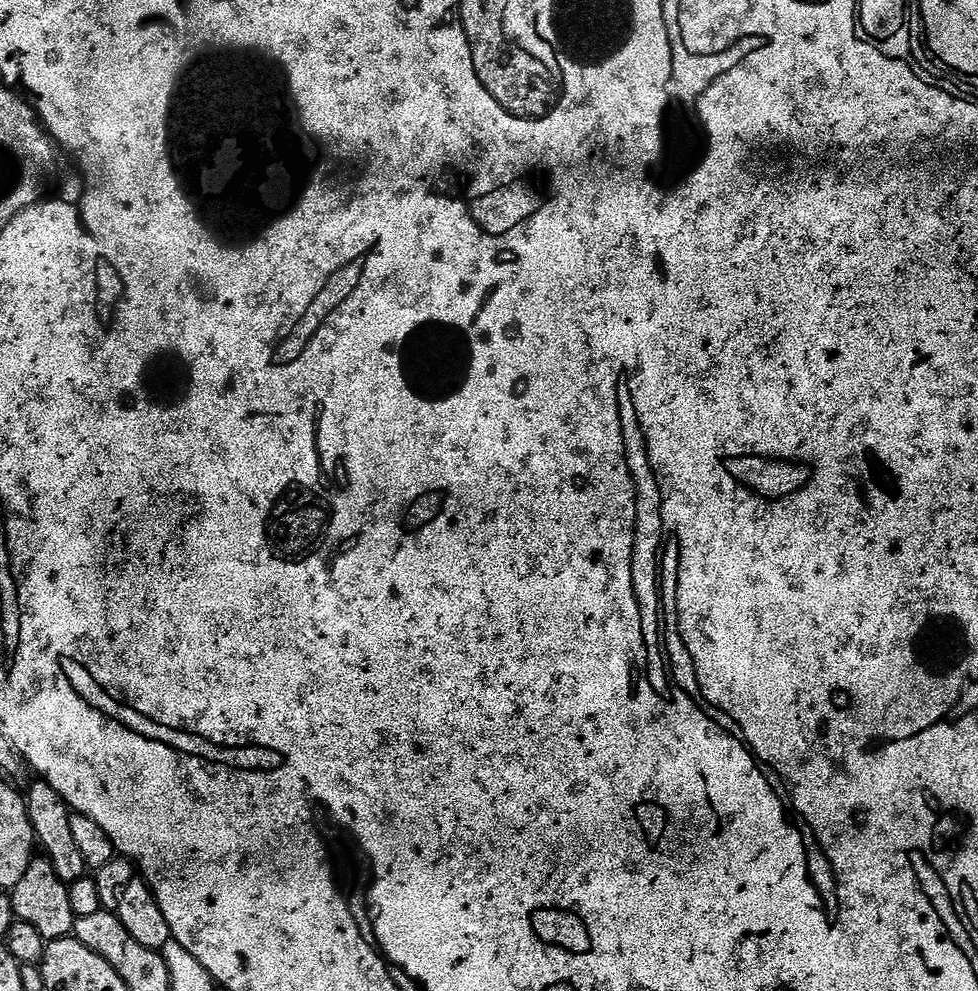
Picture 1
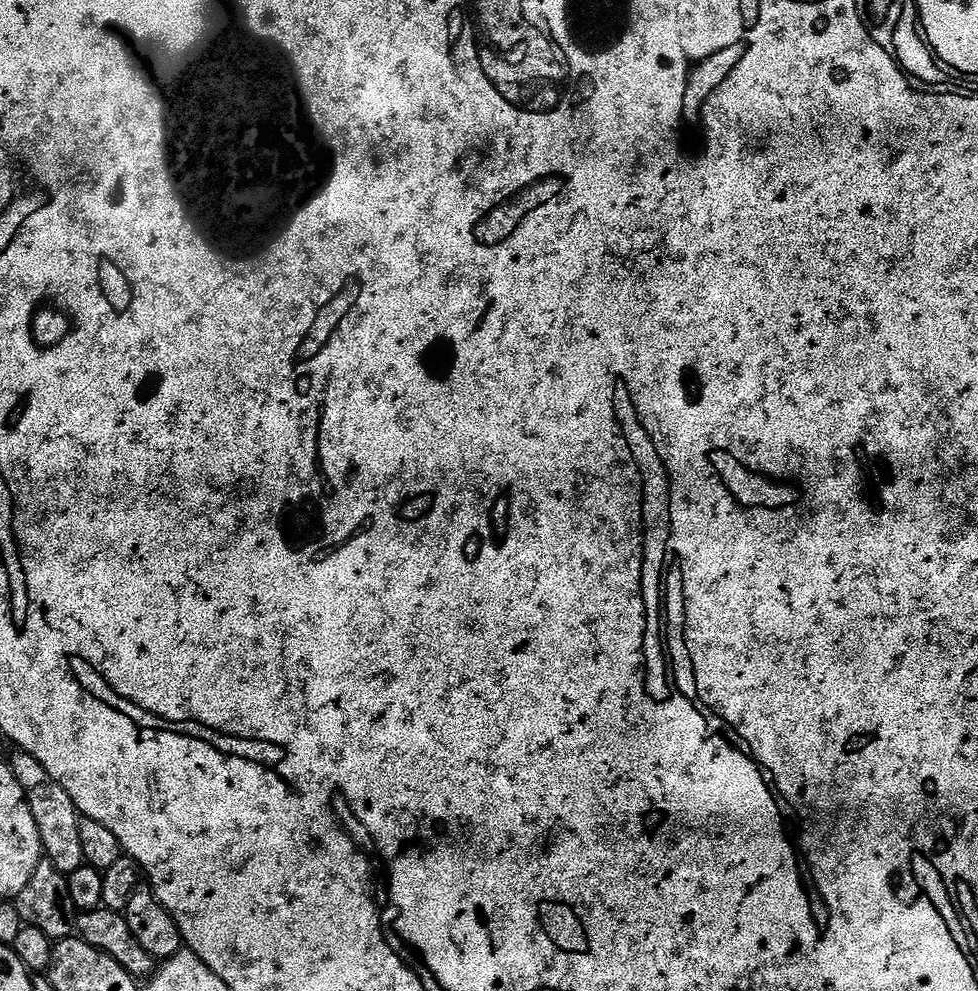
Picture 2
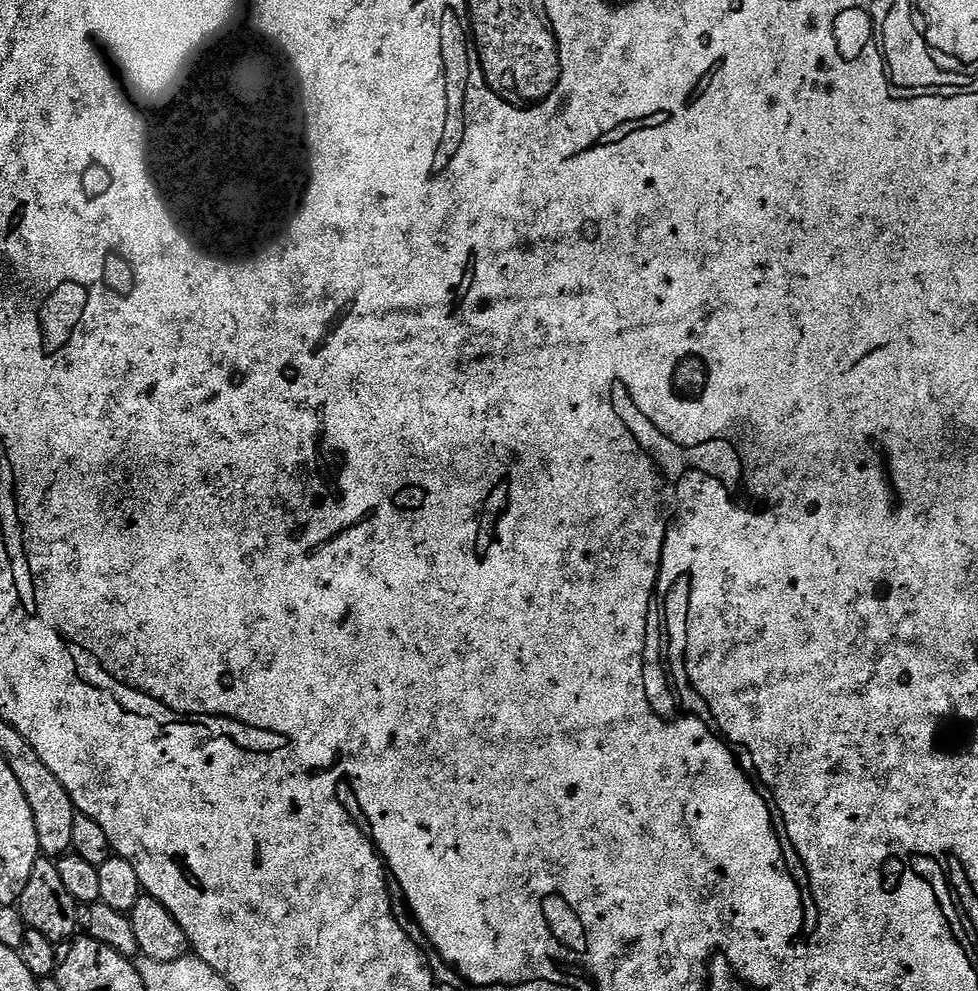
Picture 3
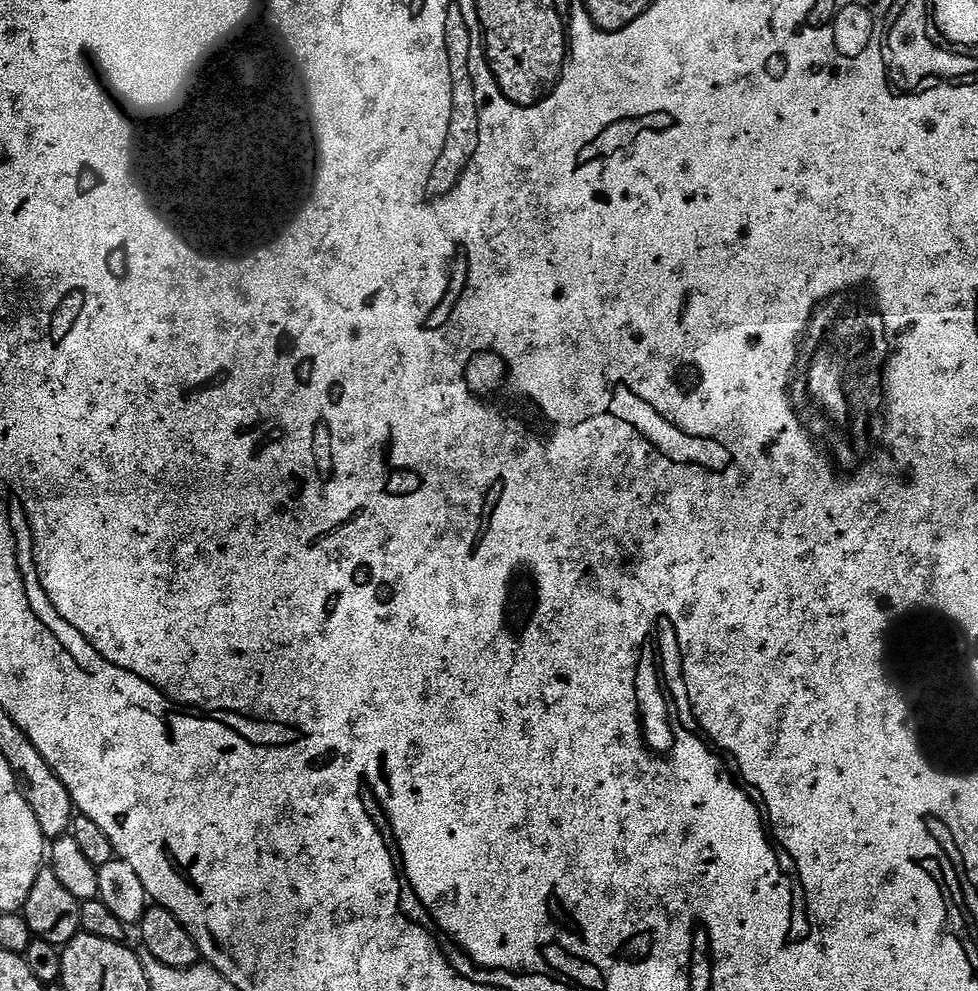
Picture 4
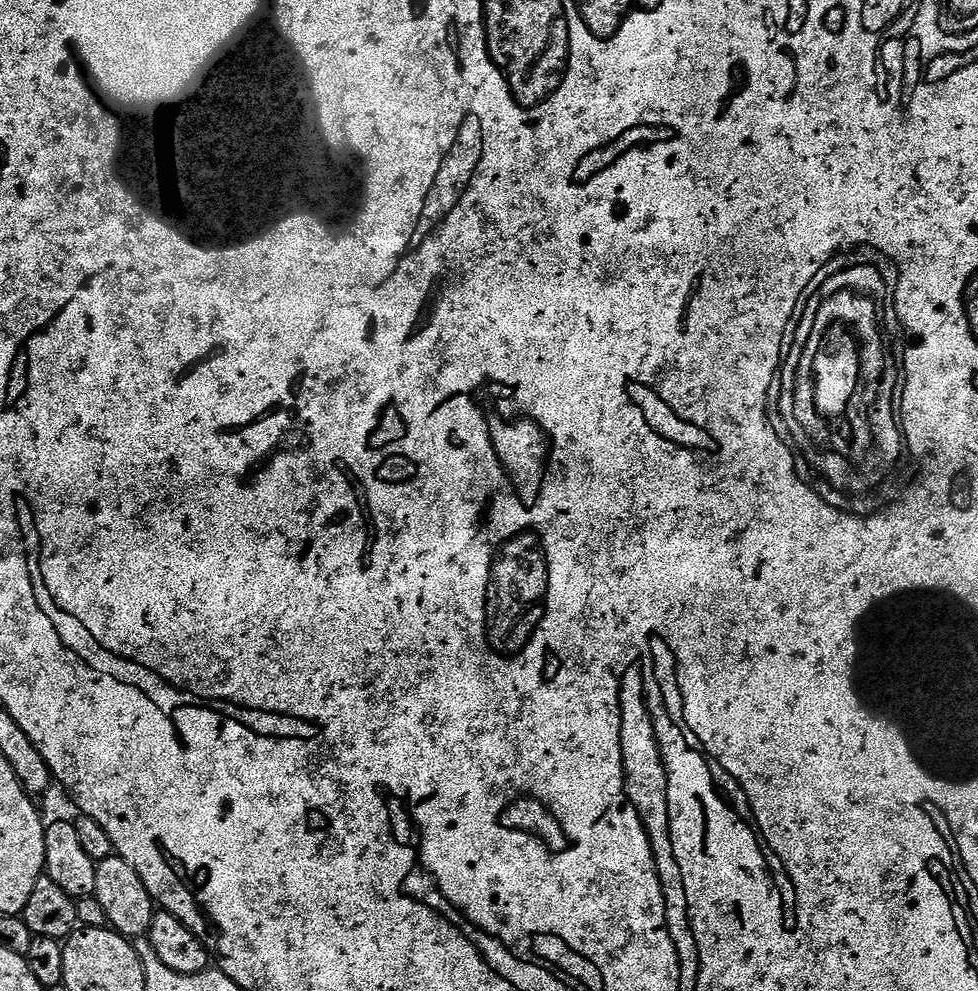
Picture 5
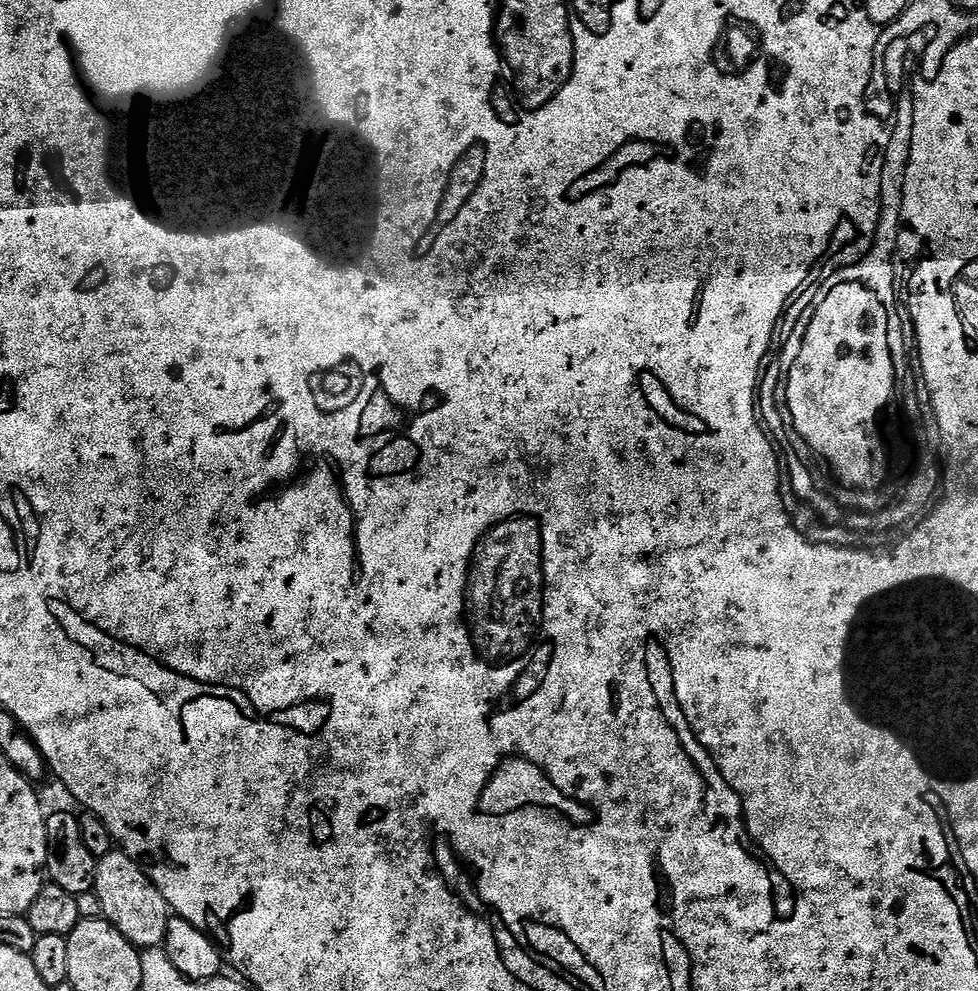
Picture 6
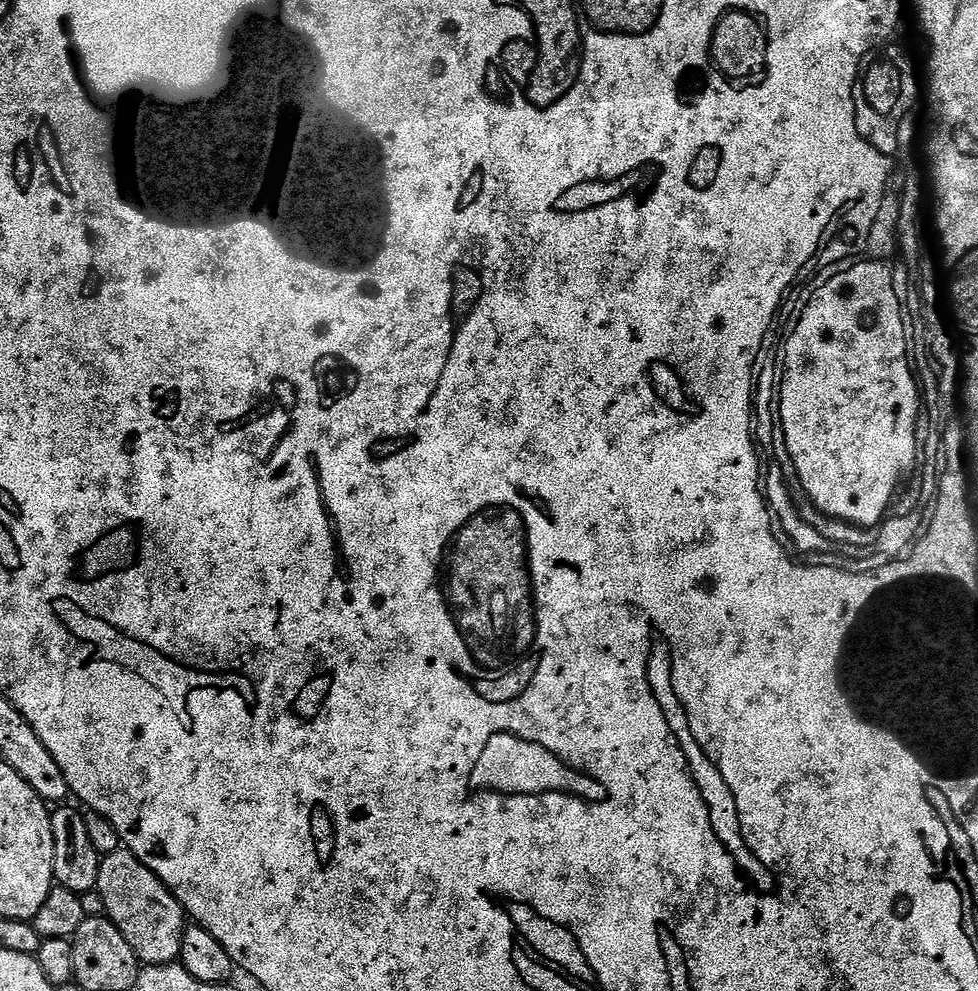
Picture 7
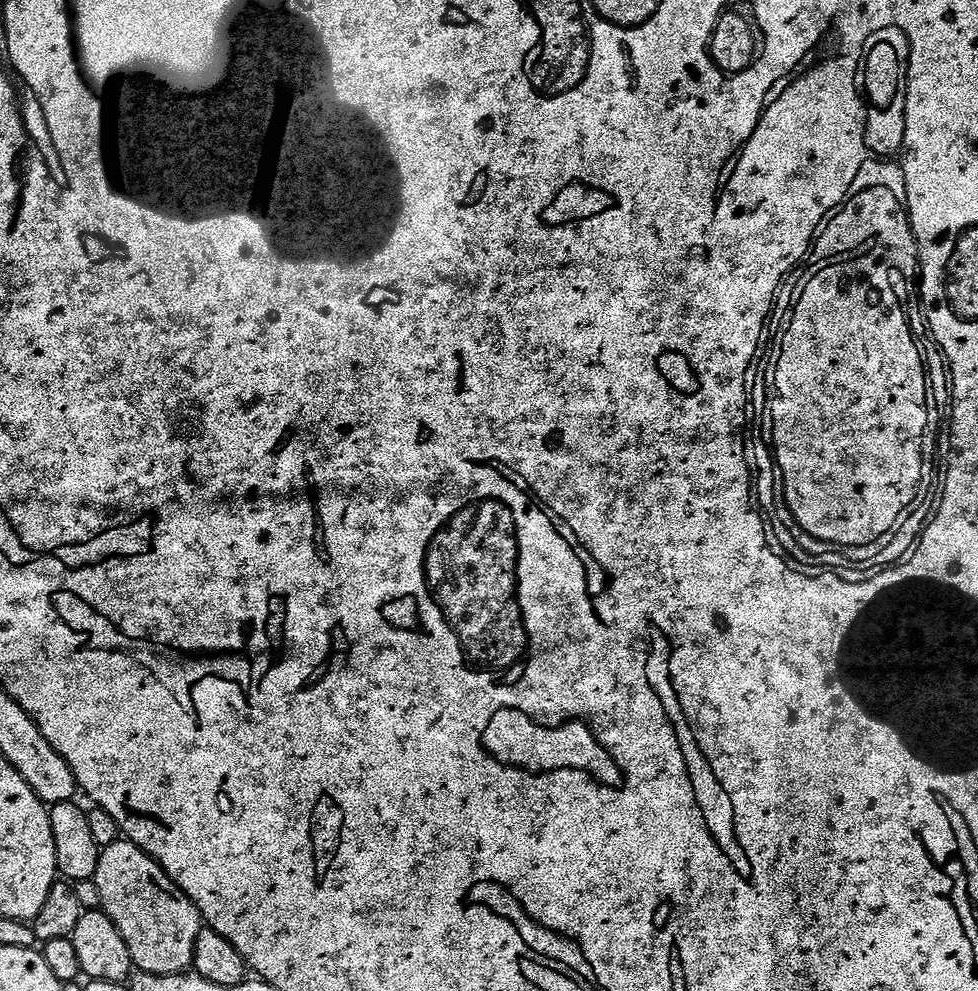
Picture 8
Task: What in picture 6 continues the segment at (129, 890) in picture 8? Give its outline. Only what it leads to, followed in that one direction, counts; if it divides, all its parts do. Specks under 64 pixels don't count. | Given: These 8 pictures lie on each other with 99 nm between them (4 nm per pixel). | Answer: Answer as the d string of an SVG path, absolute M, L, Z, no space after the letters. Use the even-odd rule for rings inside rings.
M113 850L99 857L96 865L96 886L98 902L102 902L103 919L111 922L135 948L159 948L166 938L170 909L166 898L150 882L143 868L122 850Z

